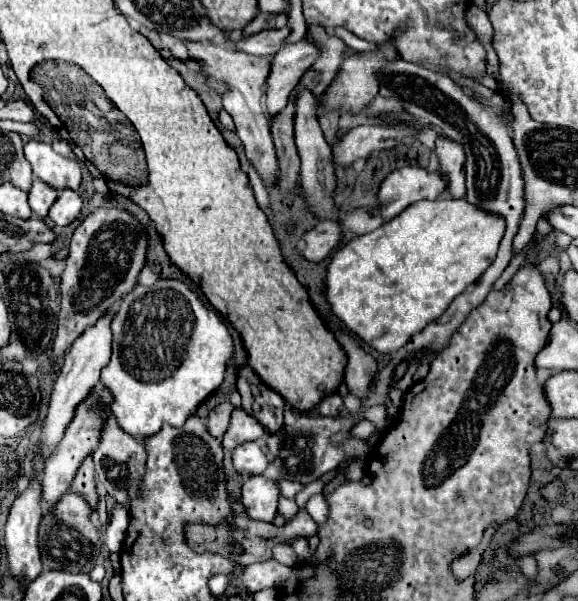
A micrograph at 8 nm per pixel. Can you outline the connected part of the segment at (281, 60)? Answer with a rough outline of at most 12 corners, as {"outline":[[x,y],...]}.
{"outline":[[308,38],[286,44],[272,58],[266,106],[286,106],[290,92],[318,56]]}

